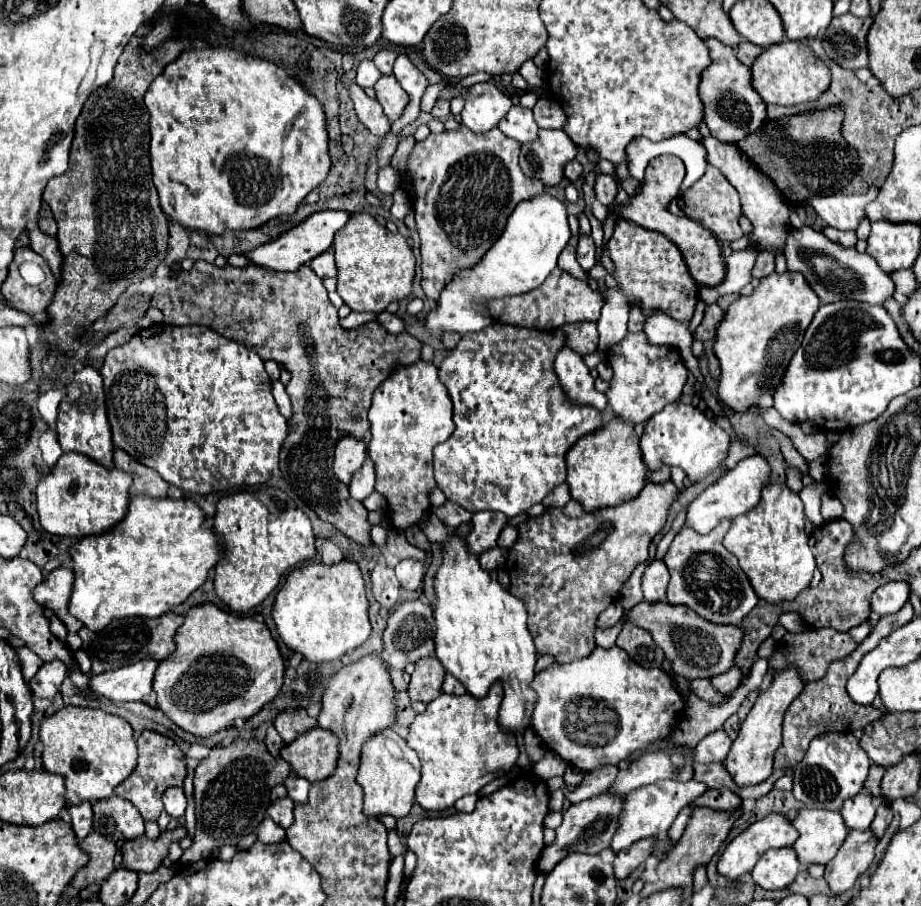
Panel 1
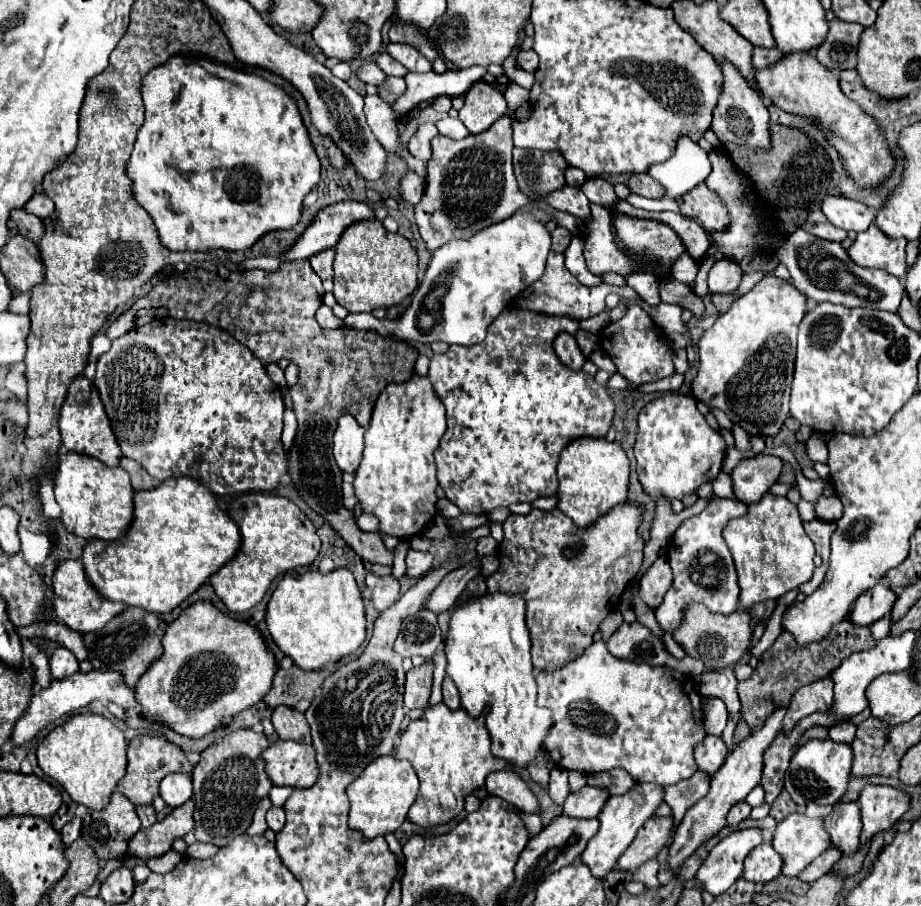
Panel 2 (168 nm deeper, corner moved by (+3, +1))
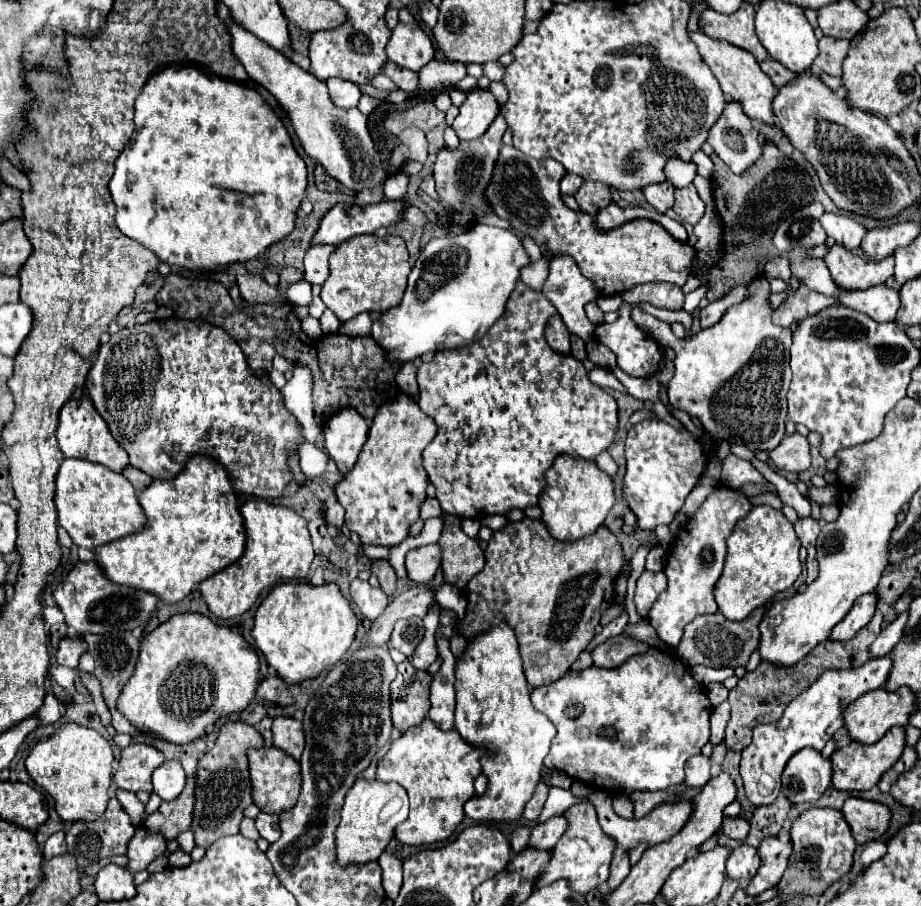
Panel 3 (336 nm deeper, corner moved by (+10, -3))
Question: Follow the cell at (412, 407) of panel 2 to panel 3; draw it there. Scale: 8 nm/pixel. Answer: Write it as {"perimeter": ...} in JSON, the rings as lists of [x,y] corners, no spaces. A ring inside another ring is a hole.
{"perimeter":[[[399,393],[393,401],[377,409],[357,465],[335,487],[335,495],[345,509],[345,525],[349,531],[359,533],[361,543],[399,545],[407,537],[409,527],[419,521],[429,485],[421,453],[433,441],[435,433],[433,419],[407,393]]]}

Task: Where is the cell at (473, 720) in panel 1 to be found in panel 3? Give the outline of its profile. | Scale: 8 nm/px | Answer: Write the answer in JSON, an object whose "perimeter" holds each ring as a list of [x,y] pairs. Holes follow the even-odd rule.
{"perimeter":[[[427,717],[421,725],[407,729],[389,749],[389,753],[383,755],[383,759],[379,761],[377,767],[377,779],[379,781],[397,781],[399,785],[403,785],[409,793],[409,801],[411,801],[411,813],[409,819],[405,823],[401,823],[395,829],[395,837],[401,843],[407,845],[423,845],[423,843],[437,843],[437,841],[445,841],[455,827],[461,823],[463,819],[463,805],[475,795],[473,791],[473,781],[481,775],[481,765],[479,765],[479,757],[483,755],[485,749],[479,749],[471,743],[467,743],[457,729],[449,729],[443,731],[439,727],[435,727],[435,723]]]}

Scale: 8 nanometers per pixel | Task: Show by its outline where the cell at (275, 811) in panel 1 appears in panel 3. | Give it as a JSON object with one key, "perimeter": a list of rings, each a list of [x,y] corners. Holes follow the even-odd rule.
{"perimeter":[[[259,813],[255,817],[257,823],[257,831],[261,833],[263,839],[267,839],[269,843],[279,839],[279,815],[269,815],[269,813]]]}

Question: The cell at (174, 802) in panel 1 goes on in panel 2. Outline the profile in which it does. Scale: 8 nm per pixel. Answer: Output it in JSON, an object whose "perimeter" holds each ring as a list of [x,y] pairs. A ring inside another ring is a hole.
{"perimeter":[[[168,773],[160,781],[160,797],[170,807],[180,807],[192,797],[190,773]]]}

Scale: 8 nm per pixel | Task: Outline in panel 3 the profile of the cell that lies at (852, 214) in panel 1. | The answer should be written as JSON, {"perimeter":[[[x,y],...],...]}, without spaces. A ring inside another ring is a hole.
{"perimeter":[[[823,213],[821,225],[825,227],[829,237],[833,237],[837,243],[845,245],[847,249],[857,247],[861,243],[861,239],[865,237],[865,233],[867,233],[867,229],[861,223],[857,223],[855,219],[847,217],[847,215]]]}

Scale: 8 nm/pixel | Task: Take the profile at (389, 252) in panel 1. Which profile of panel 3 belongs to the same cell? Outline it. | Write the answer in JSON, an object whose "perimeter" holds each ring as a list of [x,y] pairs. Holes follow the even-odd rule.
{"perimeter":[[[357,235],[335,247],[329,257],[329,279],[323,283],[321,299],[339,317],[349,321],[363,311],[387,311],[395,307],[407,287],[407,275],[411,273],[409,253],[405,241],[395,235],[381,239],[377,235]]]}

